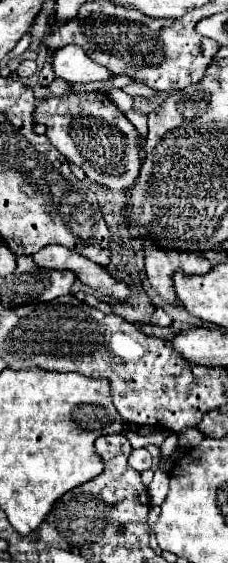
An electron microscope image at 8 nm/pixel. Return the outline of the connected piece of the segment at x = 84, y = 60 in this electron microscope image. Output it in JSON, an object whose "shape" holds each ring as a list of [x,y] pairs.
{"shape":[[[65,45],[57,49],[51,57],[51,65],[55,77],[69,83],[105,81],[111,77],[111,73],[95,63],[83,49],[79,49],[79,45]]]}

